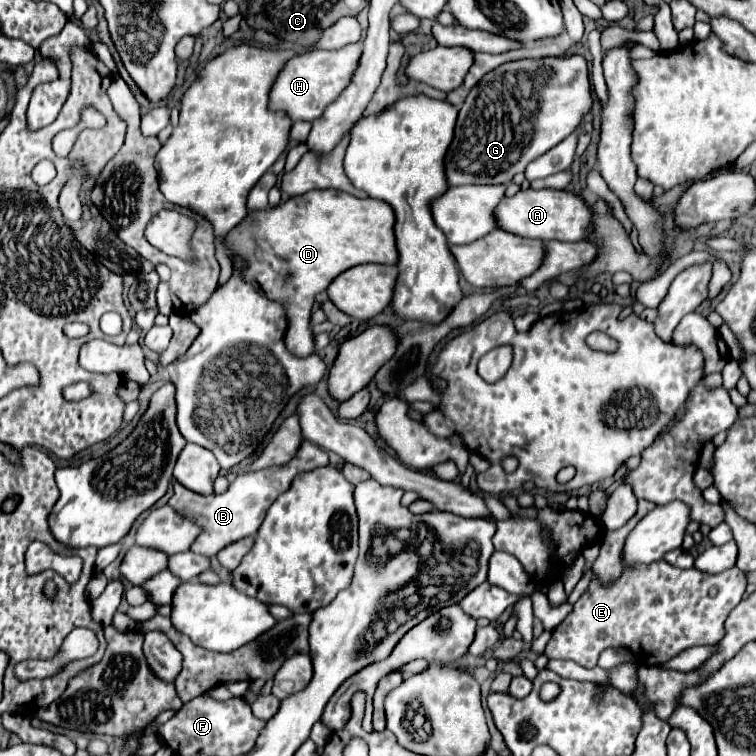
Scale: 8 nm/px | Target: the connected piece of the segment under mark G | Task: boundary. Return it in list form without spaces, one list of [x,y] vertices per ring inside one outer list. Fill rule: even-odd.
[[[571,55],[571,57],[563,57],[563,59],[553,59],[553,57],[545,57],[545,59],[521,59],[521,61],[513,61],[513,63],[505,63],[493,71],[489,71],[487,75],[483,75],[483,79],[469,91],[467,99],[461,105],[461,111],[457,115],[457,123],[455,123],[455,135],[453,141],[449,145],[449,155],[445,155],[445,177],[449,185],[507,185],[511,183],[515,173],[525,171],[527,163],[531,163],[533,159],[541,157],[543,153],[547,153],[551,147],[555,147],[557,143],[561,143],[569,133],[573,133],[577,129],[577,125],[581,123],[581,119],[589,113],[591,109],[591,87],[589,87],[589,71],[587,71],[587,61],[579,55]]]

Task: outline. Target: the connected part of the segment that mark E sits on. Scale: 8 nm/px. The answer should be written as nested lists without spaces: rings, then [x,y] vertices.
[[[665,561],[651,563],[651,567],[625,567],[621,577],[613,583],[603,583],[597,575],[593,575],[589,587],[573,605],[573,611],[553,629],[545,655],[549,659],[571,659],[585,669],[593,669],[593,661],[597,661],[602,651],[608,647],[625,647],[639,663],[661,666],[689,647],[717,644],[725,635],[724,623],[730,611],[745,593],[745,585],[745,573],[737,567],[719,575],[707,575],[695,567],[675,569]]]

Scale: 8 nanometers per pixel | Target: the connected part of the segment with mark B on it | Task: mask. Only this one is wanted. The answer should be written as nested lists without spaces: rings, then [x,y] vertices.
[[[303,439],[303,443],[299,445],[299,451],[295,453],[295,457],[281,467],[269,467],[257,473],[241,473],[225,493],[217,495],[211,493],[209,497],[205,495],[197,495],[189,489],[185,489],[183,485],[179,485],[177,481],[173,481],[173,489],[175,495],[167,501],[169,507],[173,507],[175,511],[179,511],[183,517],[187,517],[189,521],[193,521],[197,527],[201,527],[201,533],[197,535],[197,539],[191,545],[193,553],[205,555],[205,557],[213,557],[217,555],[223,547],[227,547],[233,541],[239,541],[243,537],[255,535],[259,525],[263,523],[265,511],[269,509],[269,505],[283,493],[289,489],[291,481],[303,473],[303,471],[311,471],[315,467],[323,467],[329,463],[329,457],[323,449],[319,449],[317,445],[313,445],[311,441]]]

